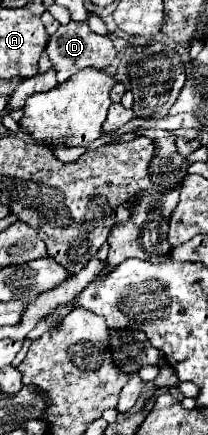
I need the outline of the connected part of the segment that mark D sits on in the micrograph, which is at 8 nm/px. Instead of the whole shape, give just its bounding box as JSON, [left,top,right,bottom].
[45,21,117,79]

